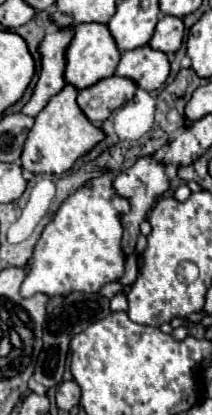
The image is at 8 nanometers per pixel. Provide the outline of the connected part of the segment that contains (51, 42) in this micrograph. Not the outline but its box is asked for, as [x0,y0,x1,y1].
[22,28,74,116]

